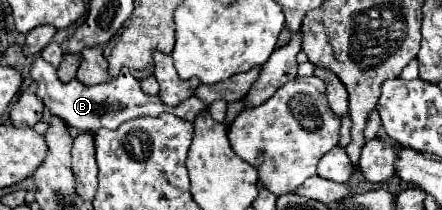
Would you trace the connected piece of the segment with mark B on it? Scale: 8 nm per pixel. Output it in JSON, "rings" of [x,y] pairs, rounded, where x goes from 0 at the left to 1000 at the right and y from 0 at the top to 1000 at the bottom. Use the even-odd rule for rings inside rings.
{"rings":[[[84,271],[70,300],[70,367],[84,395],[84,462],[102,490],[102,510],[138,557],[147,586],[156,586],[156,605],[192,633],[192,624],[215,624],[215,614],[265,614],[269,595],[278,595],[283,576],[310,567],[310,557],[360,557],[369,538],[391,538],[410,567],[423,576],[441,576],[441,548],[450,548],[455,529],[464,529],[464,490],[455,490],[446,462],[428,462],[414,490],[396,500],[396,510],[378,510],[373,490],[364,490],[364,471],[355,452],[333,452],[324,443],[314,386],[292,348],[287,319],[274,329],[265,376],[224,395],[224,405],[192,405],[179,376],[161,376],[156,395],[138,395],[138,376],[129,367],[129,338],[120,310],[111,310],[106,290],[97,290],[93,271]]]}

